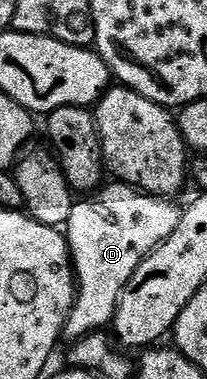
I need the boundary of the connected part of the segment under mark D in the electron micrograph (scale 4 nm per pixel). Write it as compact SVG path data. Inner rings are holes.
M104 184L98 191L76 200L73 215L69 215L65 226L67 246L71 249L71 264L75 266L77 282L75 306L72 307L67 325L63 328L63 337L71 343L96 331L106 330L114 322L119 300L123 298L125 287L129 279L133 279L137 267L141 267L146 257L158 245L165 243L165 239L169 239L173 231L177 231L181 209L174 205L174 200L152 197L151 194L136 189L134 185L111 184L115 185Z

